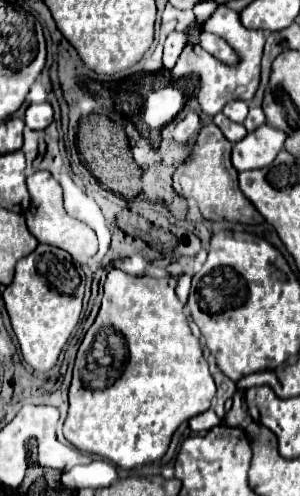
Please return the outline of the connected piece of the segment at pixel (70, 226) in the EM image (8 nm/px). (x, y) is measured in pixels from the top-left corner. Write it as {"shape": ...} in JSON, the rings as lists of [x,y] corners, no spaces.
{"shape":[[[36,171],[26,179],[28,191],[30,191],[30,207],[32,211],[26,211],[26,225],[28,231],[38,239],[38,243],[46,245],[56,245],[64,251],[68,251],[72,257],[92,257],[98,251],[98,241],[96,235],[92,235],[92,229],[78,219],[72,219],[62,205],[62,187],[60,183],[48,173],[48,171]]]}

